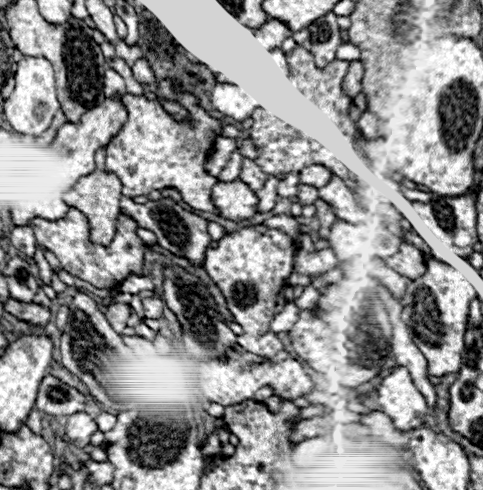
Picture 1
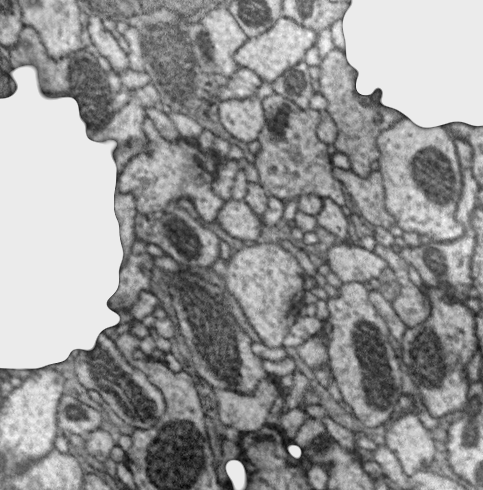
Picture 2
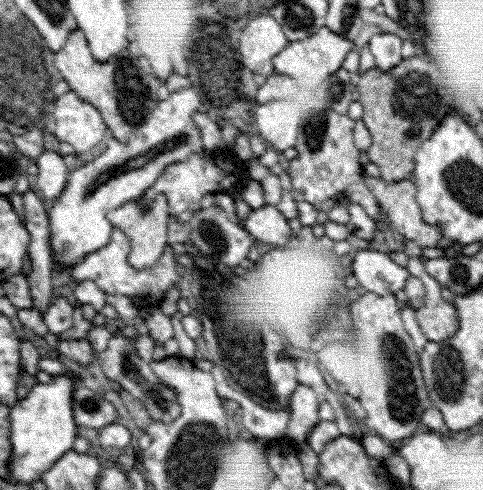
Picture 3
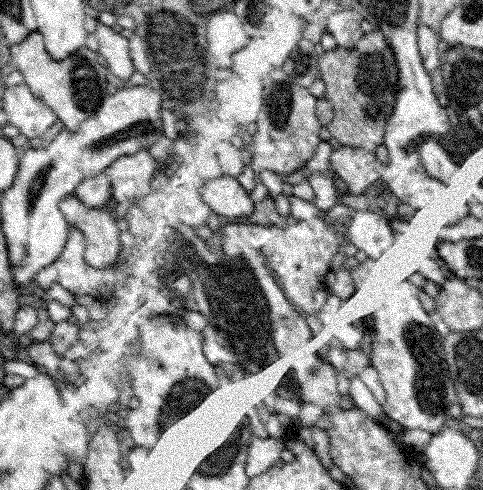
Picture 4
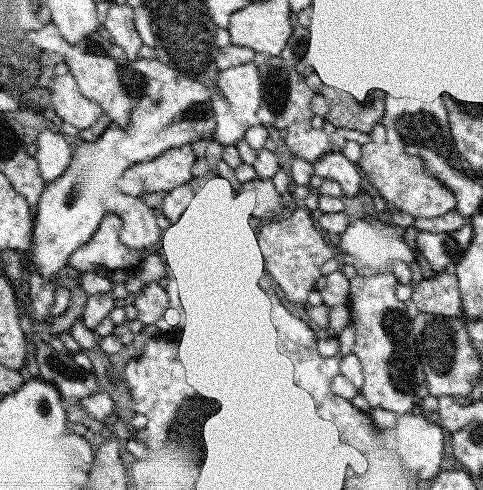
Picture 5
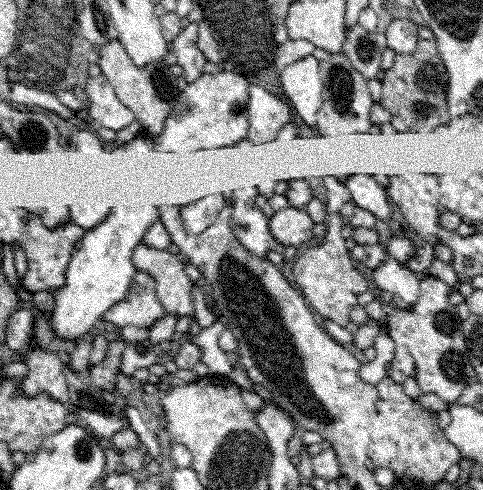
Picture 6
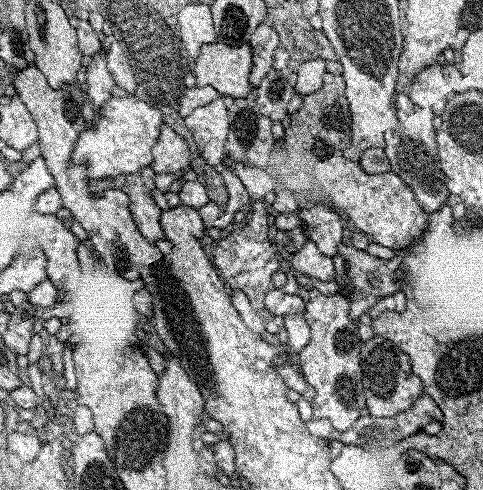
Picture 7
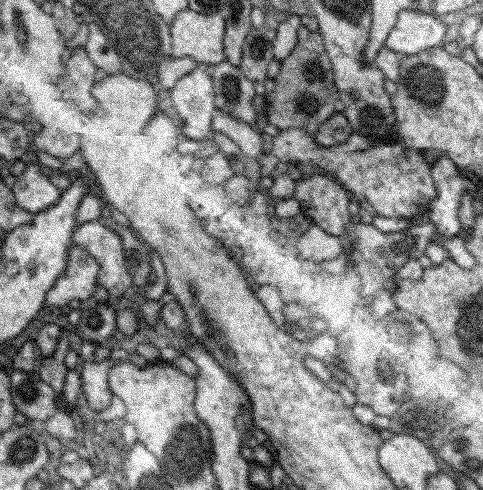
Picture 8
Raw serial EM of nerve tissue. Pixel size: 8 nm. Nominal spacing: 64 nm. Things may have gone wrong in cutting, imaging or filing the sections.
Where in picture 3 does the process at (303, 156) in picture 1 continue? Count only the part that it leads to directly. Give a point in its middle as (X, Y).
(328, 165)

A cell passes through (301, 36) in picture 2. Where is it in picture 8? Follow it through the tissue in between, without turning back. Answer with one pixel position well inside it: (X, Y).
(202, 37)

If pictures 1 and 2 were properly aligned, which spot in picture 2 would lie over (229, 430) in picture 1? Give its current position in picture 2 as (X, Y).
(244, 453)

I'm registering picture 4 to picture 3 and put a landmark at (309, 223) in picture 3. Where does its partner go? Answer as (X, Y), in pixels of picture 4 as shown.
(276, 199)

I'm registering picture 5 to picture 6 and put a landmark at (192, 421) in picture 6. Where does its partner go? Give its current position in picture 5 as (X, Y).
(151, 385)

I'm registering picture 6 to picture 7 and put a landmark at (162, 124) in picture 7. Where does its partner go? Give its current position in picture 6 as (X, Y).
(254, 92)

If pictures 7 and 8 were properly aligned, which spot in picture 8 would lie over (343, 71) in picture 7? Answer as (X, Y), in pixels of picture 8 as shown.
(321, 23)

